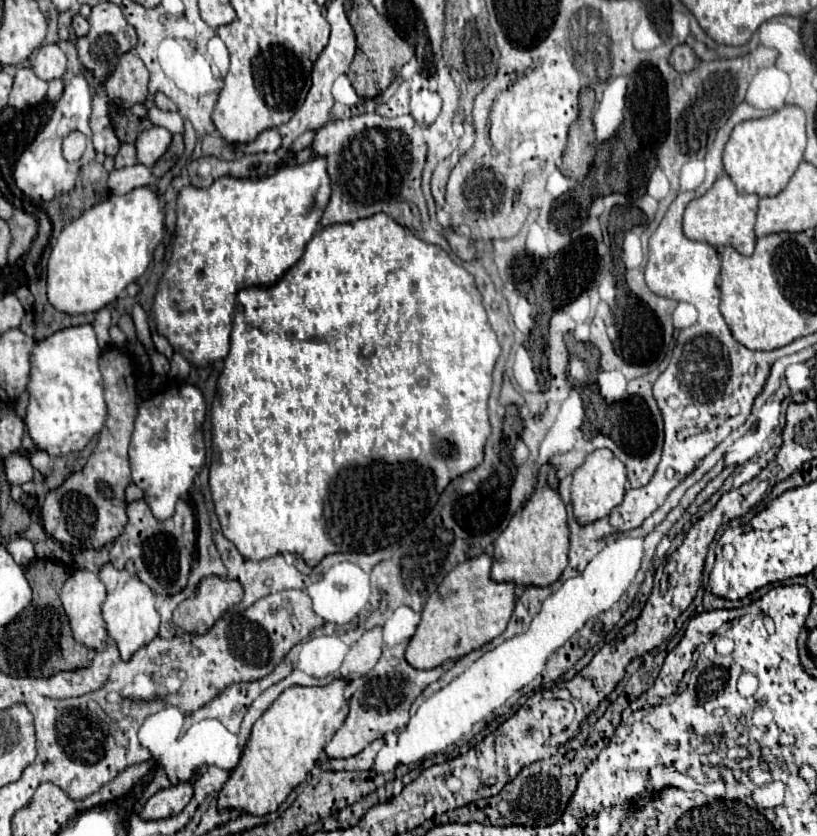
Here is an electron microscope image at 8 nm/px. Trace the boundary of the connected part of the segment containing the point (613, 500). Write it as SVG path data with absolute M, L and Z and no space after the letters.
M598 449L588 455L572 475L572 509L578 523L594 523L594 519L606 517L618 503L622 503L626 491L626 467L608 449Z

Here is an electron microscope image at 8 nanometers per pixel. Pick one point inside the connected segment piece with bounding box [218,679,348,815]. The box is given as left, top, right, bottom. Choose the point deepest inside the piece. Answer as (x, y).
(285, 743)

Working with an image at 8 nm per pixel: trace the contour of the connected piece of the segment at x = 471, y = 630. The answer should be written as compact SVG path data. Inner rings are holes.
M486 553L460 563L446 575L438 591L428 597L418 629L406 647L406 661L412 667L434 669L450 659L458 661L460 657L504 633L516 603L514 585L494 583L490 579L490 565L492 557Z

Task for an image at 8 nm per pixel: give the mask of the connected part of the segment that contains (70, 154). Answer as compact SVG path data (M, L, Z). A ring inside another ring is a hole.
M74 131L70 133L66 139L64 139L64 145L62 145L62 151L64 151L64 159L66 161L78 161L84 153L84 147L86 147L86 139L82 133Z

